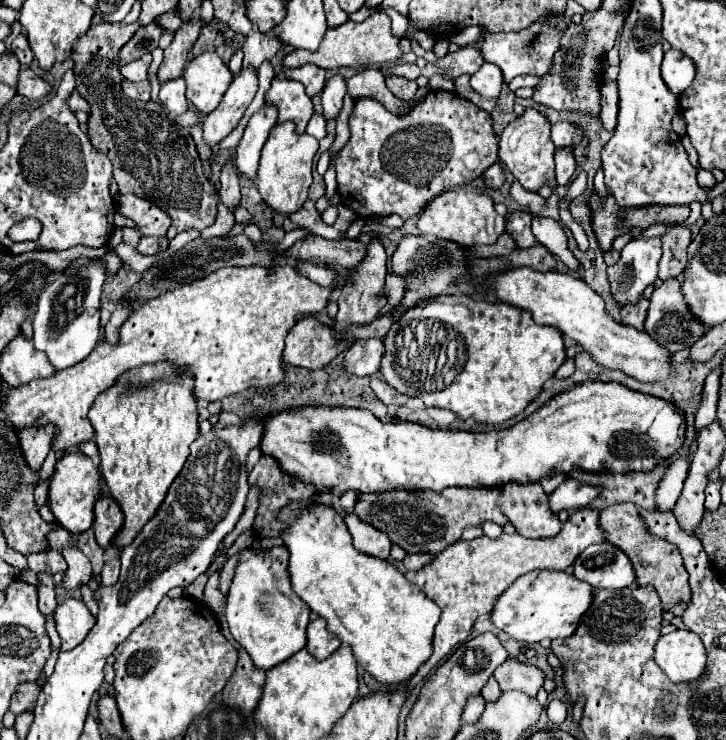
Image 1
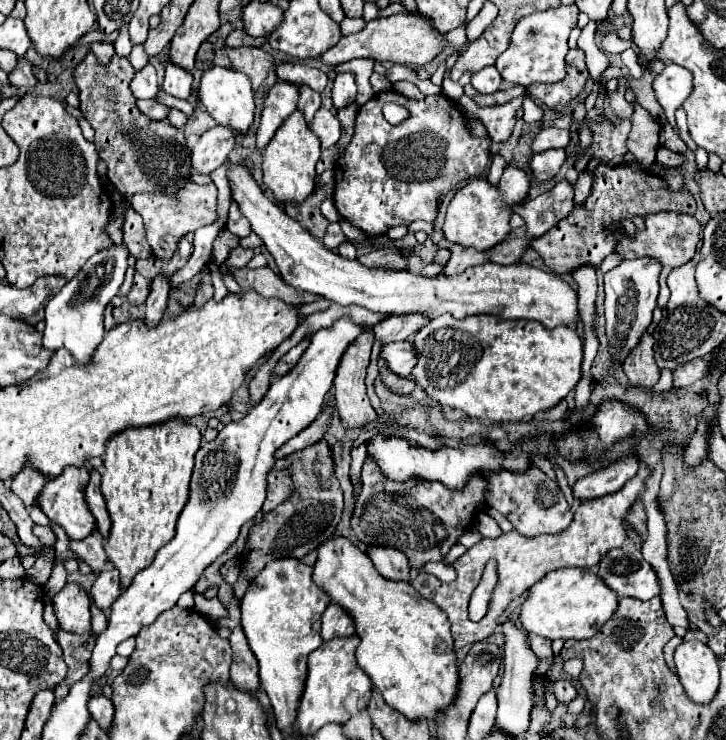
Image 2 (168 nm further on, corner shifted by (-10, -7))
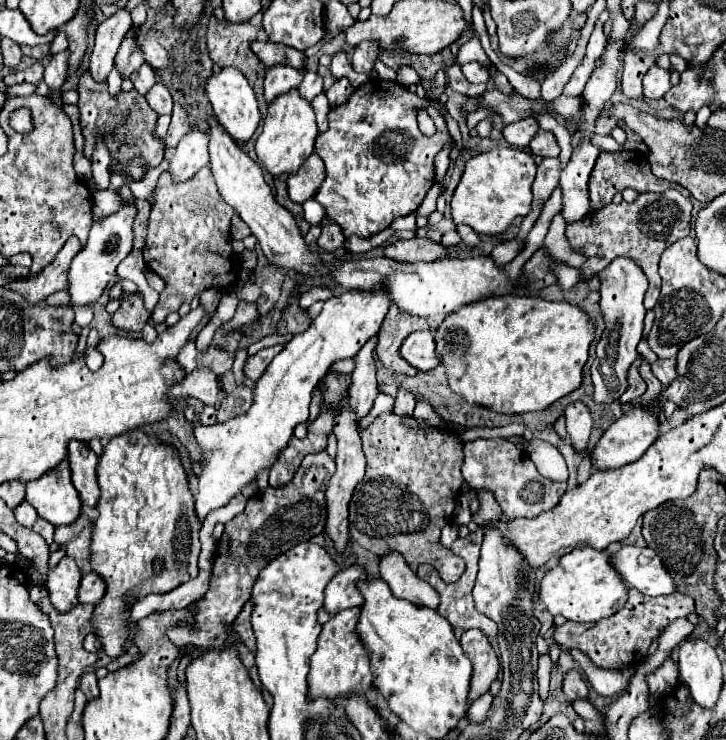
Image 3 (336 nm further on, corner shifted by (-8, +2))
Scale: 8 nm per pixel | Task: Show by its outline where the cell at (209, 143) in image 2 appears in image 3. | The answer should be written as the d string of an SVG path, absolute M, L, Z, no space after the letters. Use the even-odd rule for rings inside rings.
M191 130L177 144L169 172L177 182L183 182L203 166L209 166L209 134L203 130Z

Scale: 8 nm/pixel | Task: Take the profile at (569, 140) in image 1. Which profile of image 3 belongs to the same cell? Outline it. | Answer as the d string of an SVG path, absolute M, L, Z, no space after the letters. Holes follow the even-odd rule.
M525 118L517 124L509 124L505 130L503 130L503 136L505 140L515 146L515 148L527 148L529 142L533 140L533 136L539 132L539 124L535 118Z

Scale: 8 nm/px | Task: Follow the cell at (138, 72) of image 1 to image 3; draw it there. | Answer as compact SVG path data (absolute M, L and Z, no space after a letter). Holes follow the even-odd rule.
M143 64L139 70L135 70L131 74L131 80L133 80L133 86L139 94L147 94L149 88L155 84L155 72L149 64Z

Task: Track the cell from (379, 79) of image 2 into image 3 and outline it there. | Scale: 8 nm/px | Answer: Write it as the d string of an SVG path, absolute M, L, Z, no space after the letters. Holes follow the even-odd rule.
M361 42L359 46L355 47L353 52L353 58L351 58L351 64L357 72L365 72L369 74L373 70L373 64L377 60L377 54L380 53L378 42Z

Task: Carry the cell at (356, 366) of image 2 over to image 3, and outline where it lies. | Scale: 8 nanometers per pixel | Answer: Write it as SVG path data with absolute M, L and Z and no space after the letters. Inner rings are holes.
M343 404L337 410L333 432L335 432L337 442L339 442L337 456L335 456L337 472L331 476L331 482L329 482L327 492L325 492L325 496L327 496L327 528L325 528L325 534L331 536L331 540L337 544L337 550L343 552L345 544L347 544L347 538L349 538L349 520L347 520L347 516L349 516L349 502L351 502L355 486L365 476L365 454L361 450L359 422L357 422L357 414L347 404Z

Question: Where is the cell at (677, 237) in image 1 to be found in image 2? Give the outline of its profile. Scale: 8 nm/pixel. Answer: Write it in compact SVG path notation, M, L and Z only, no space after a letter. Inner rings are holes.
M659 211L653 215L645 217L645 229L643 231L635 231L633 235L627 235L625 229L621 225L615 227L607 227L611 233L615 233L617 237L617 245L615 245L615 253L623 259L635 259L635 257L651 257L655 261L661 263L661 275L659 275L659 297L657 297L657 307L665 307L665 303L669 301L669 287L665 283L671 267L679 267L681 263L687 263L693 259L695 251L697 251L697 243L701 241L701 225L693 215L687 213L677 213L677 211Z

